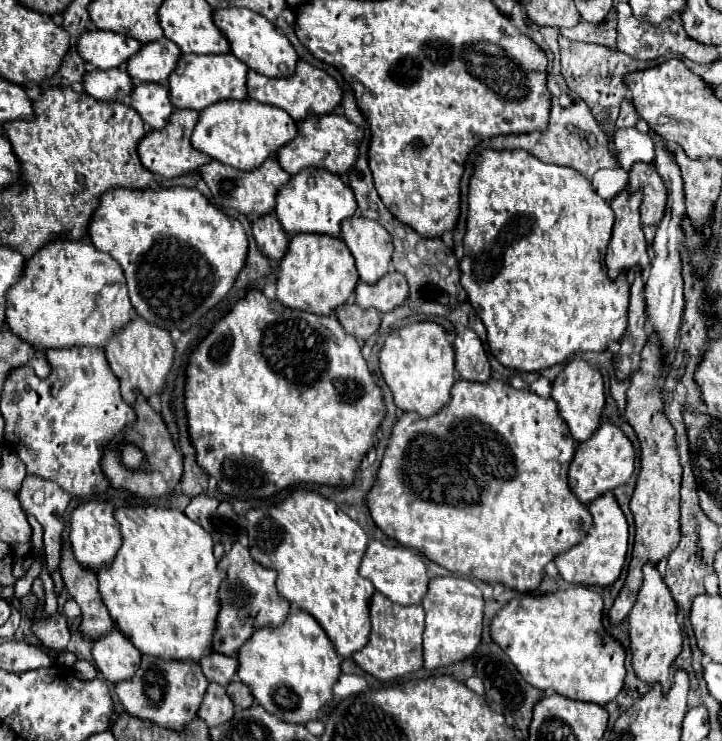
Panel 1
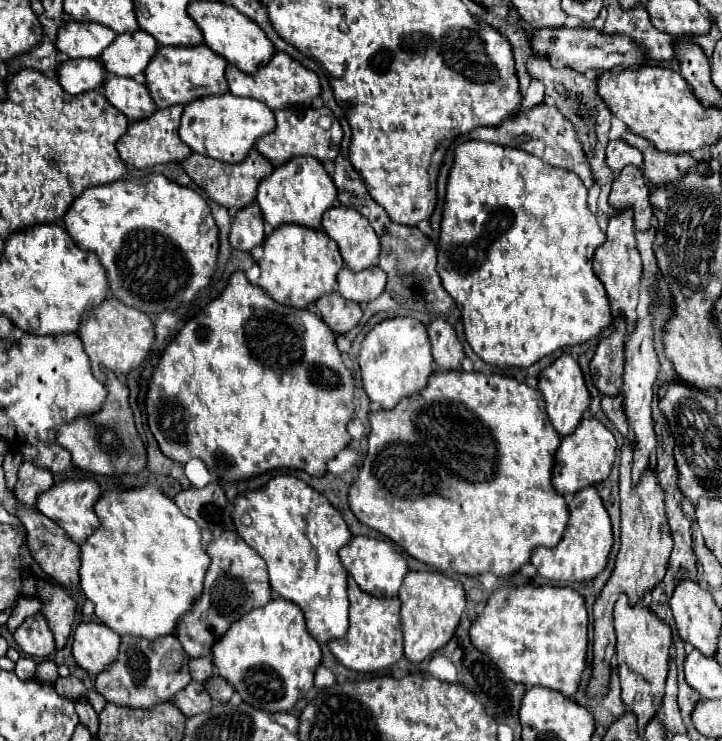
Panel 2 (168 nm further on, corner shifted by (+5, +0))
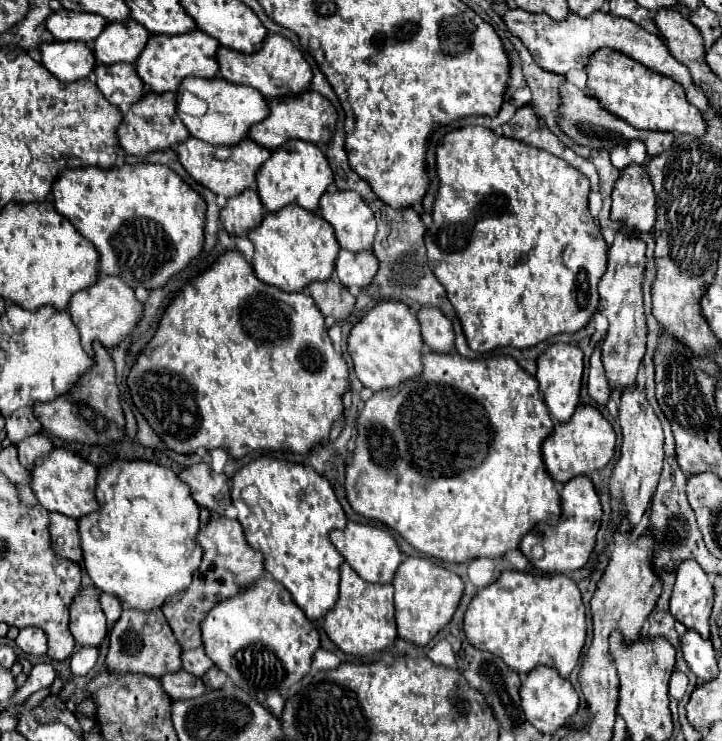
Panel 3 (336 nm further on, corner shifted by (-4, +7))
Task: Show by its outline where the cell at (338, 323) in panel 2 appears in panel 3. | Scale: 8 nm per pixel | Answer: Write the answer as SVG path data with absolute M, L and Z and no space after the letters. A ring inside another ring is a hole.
M335 279L311 283L309 293L321 313L333 317L335 321L345 321L355 309L355 295Z

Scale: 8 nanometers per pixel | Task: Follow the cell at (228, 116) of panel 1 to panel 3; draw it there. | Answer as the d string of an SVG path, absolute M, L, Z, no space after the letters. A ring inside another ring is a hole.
M215 77L215 79L183 79L181 83L183 91L189 91L201 99L205 99L209 103L209 109L203 117L191 117L185 113L179 113L181 121L185 123L185 127L189 129L191 137L197 137L209 145L223 145L223 147L235 147L239 145L243 139L247 139L247 133L253 125L261 123L263 119L267 119L269 115L269 105L265 101L265 97L251 89L251 87L243 87L243 85L235 85L225 81L223 77Z

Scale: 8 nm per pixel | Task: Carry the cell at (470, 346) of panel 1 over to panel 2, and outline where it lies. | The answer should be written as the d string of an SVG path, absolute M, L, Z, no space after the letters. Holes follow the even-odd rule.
M432 320L428 324L428 338L432 344L432 358L438 368L444 370L460 370L460 362L464 360L464 350L460 340L456 338L454 328L446 320Z

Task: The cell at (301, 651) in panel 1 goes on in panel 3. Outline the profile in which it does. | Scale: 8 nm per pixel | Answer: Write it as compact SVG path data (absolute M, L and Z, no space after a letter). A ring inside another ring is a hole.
M269 575L211 609L201 623L201 633L207 657L251 695L275 691L285 695L285 689L311 671L313 653L321 647L315 625L299 611L289 591Z

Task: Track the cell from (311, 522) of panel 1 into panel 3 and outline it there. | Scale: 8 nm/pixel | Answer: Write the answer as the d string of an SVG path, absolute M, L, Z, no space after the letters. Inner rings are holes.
M259 457L235 473L231 499L237 507L237 519L243 525L247 543L265 555L267 573L271 573L271 577L291 593L295 603L305 611L311 621L323 619L339 599L339 575L345 561L331 543L329 533L347 527L347 515L337 501L329 481L321 477L311 465Z

